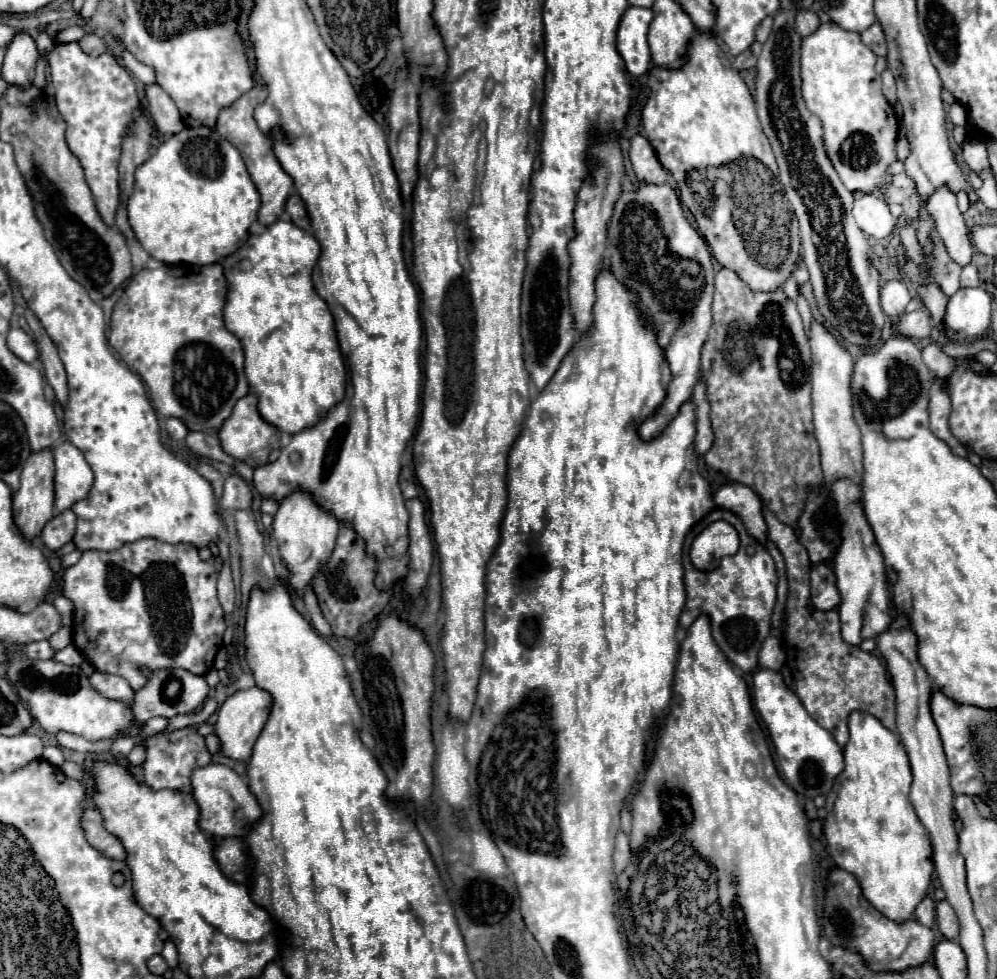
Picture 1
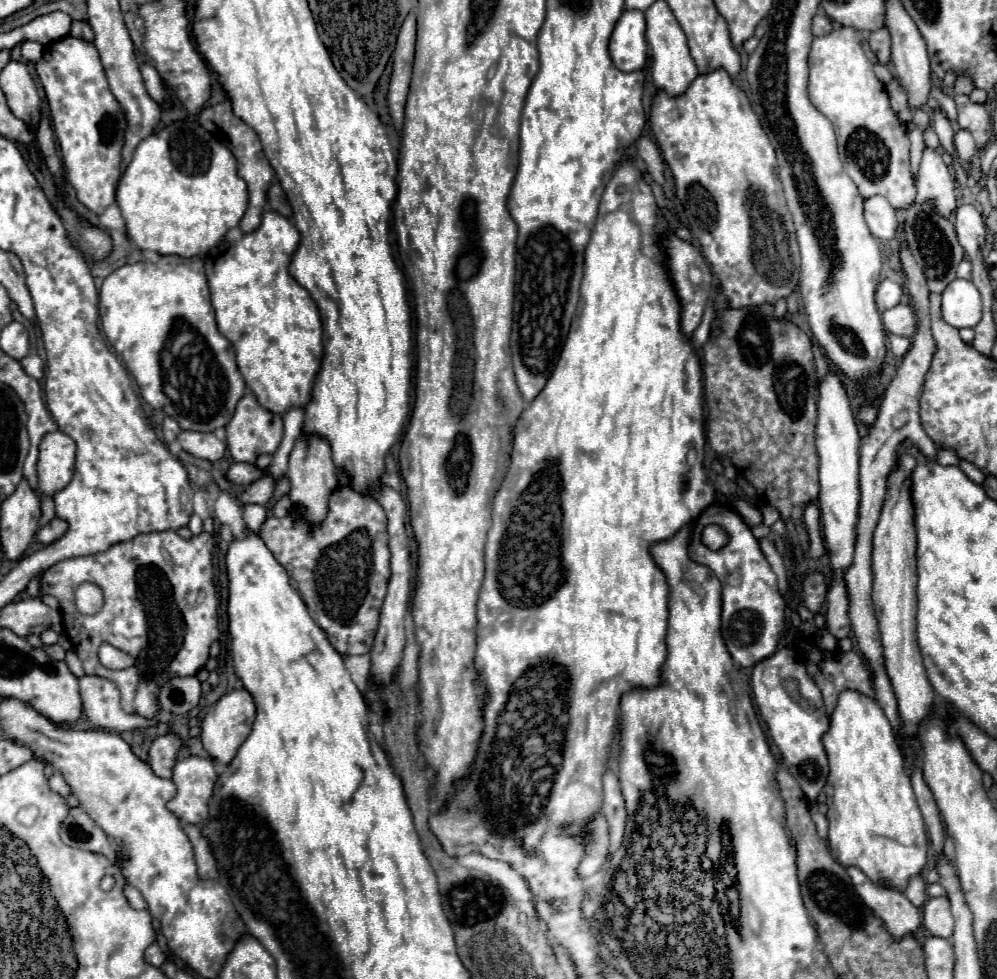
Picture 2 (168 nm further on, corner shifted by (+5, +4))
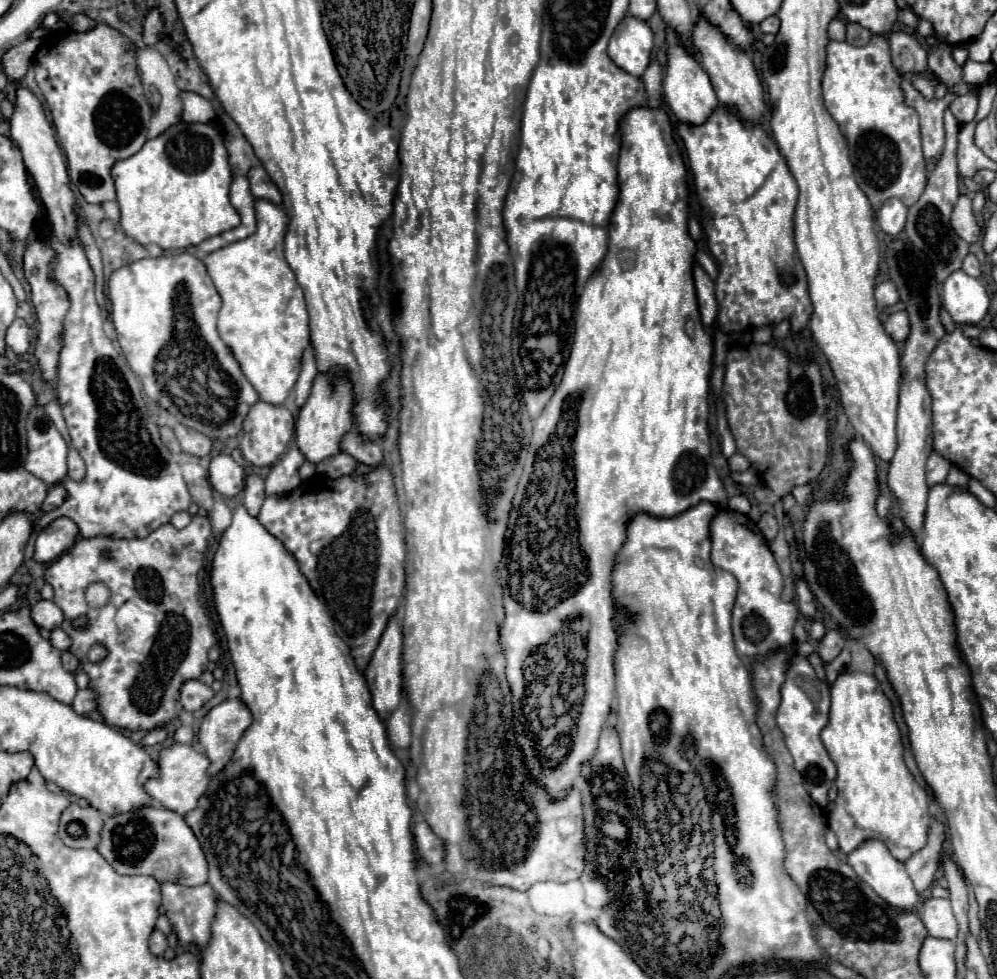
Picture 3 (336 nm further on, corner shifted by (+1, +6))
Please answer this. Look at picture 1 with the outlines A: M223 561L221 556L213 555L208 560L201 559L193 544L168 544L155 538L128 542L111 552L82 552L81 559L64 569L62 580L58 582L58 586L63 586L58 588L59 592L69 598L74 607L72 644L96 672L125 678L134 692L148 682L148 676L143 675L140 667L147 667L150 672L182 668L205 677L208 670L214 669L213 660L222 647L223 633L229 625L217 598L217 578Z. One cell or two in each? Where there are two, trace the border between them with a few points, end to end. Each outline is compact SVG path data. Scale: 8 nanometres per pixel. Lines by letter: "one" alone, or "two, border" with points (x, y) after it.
A: one

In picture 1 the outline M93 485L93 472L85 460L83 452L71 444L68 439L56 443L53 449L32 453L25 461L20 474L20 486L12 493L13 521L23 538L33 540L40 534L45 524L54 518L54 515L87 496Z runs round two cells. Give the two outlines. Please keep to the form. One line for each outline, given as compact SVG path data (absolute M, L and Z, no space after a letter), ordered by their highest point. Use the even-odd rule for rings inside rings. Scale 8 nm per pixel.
M68 439L56 443L52 449L54 472L54 509L61 513L87 496L93 485L93 472L83 452Z
M52 449L32 453L25 461L23 471L20 474L20 486L15 493L12 493L13 521L23 538L27 541L33 540L40 534L45 524L54 518L54 472Z

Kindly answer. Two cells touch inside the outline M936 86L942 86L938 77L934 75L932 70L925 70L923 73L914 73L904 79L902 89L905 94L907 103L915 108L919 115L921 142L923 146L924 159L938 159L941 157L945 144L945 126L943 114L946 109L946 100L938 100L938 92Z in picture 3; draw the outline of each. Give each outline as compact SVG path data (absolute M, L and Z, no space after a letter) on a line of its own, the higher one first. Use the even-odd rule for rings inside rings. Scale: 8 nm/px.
M925 70L923 73L914 73L907 77L912 86L925 96L926 99L932 99L938 92L936 92L936 86L942 86L942 83L938 77L934 75L932 70Z
M904 79L902 89L905 100L919 115L924 159L938 159L942 155L945 144L943 114L946 100L938 100L940 97L938 95L932 99L926 99L907 79Z

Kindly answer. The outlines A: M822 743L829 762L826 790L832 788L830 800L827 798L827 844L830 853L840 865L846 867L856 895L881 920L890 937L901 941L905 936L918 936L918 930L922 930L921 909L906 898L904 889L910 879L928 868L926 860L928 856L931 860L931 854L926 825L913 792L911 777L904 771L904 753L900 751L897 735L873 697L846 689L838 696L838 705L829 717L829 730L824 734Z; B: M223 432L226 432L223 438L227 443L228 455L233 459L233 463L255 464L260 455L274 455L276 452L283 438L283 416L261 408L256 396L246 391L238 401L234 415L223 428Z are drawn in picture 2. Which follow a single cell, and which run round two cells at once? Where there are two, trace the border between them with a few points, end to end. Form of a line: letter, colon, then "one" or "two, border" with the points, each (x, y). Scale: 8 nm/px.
A: two, border (846, 867), (853, 865), (873, 883), (898, 889), (903, 893)
B: one

